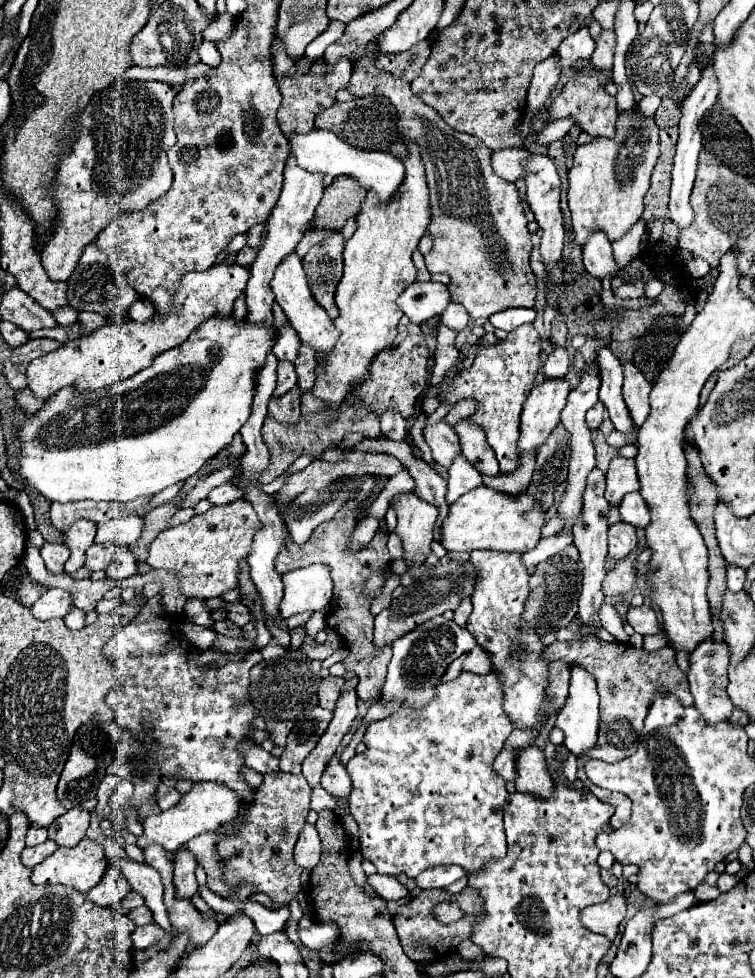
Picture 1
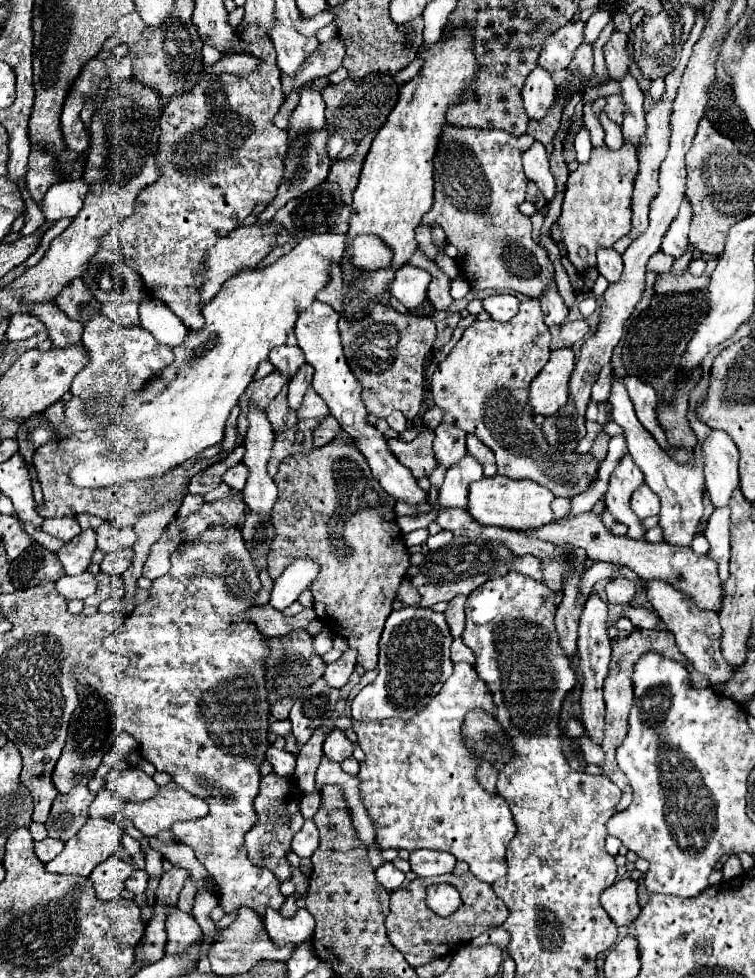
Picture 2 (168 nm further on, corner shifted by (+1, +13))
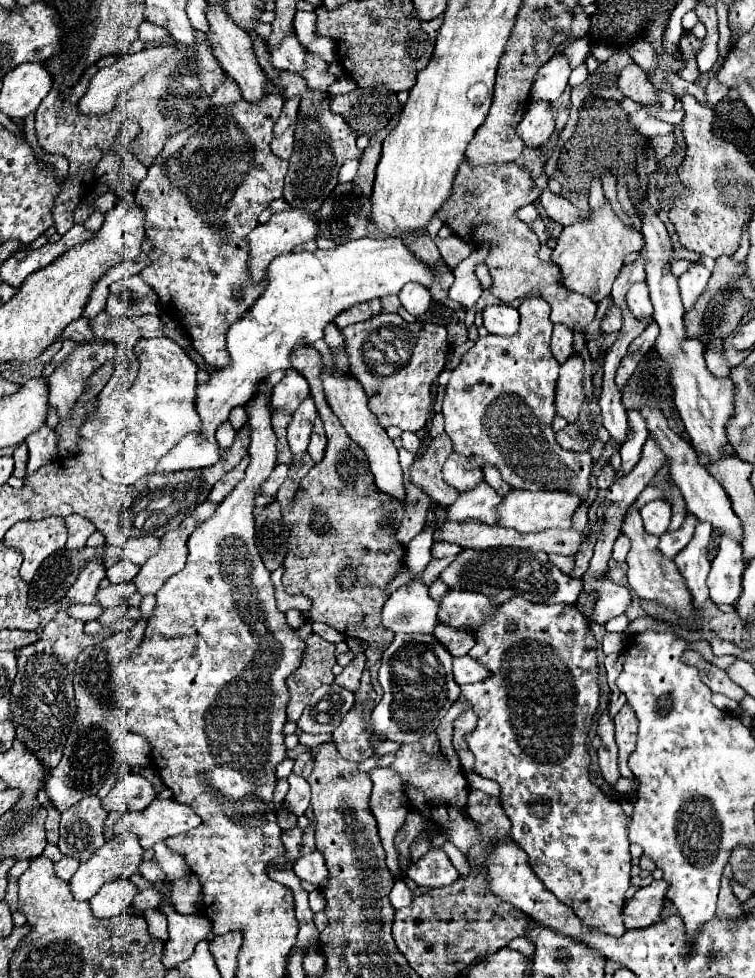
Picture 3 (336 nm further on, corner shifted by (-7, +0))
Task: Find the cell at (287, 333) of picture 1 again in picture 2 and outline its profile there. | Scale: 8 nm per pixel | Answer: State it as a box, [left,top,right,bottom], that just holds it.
[269,346,305,378]

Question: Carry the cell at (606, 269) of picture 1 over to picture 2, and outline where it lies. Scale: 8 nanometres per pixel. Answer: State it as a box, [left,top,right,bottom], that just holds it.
[597,248,623,282]

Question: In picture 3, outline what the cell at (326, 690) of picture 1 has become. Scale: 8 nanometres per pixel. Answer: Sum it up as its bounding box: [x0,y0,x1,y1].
[335,653,365,693]

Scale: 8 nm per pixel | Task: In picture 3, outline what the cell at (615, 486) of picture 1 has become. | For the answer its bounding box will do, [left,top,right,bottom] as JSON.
[621,509,695,619]

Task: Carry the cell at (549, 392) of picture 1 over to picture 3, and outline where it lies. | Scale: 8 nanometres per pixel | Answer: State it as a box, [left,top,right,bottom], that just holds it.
[555,355,585,423]

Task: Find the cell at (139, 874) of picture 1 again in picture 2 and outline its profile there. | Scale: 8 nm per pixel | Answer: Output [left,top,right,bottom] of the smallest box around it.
[165,908,201,954]

